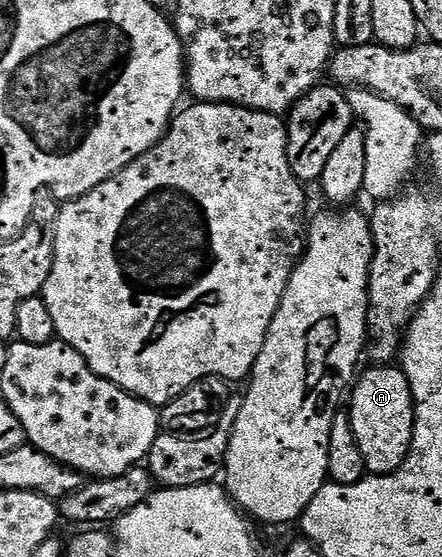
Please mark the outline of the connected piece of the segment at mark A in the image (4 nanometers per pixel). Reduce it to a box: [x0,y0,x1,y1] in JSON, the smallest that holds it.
[347,364,413,476]

